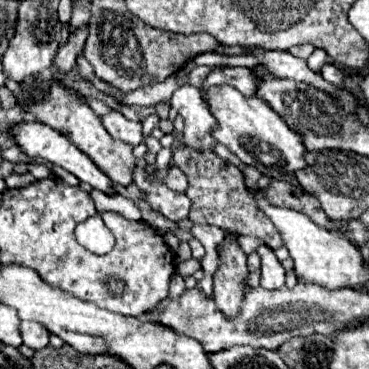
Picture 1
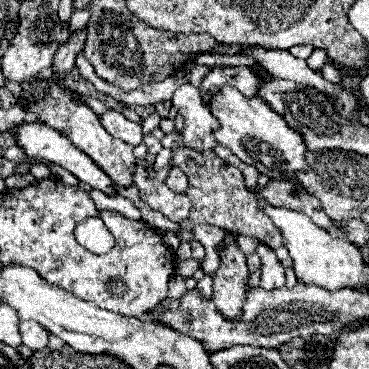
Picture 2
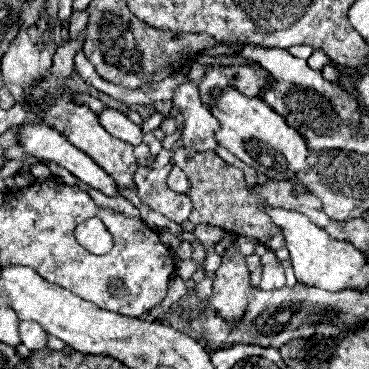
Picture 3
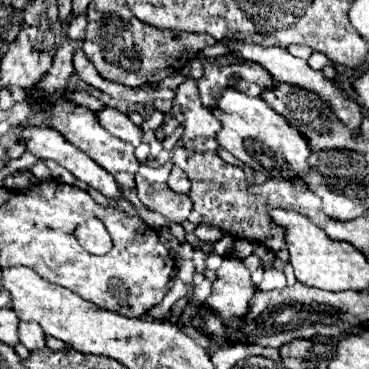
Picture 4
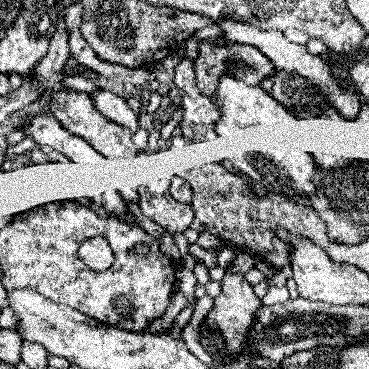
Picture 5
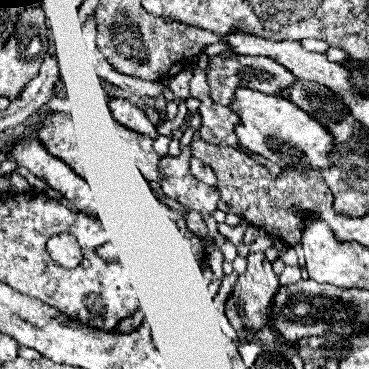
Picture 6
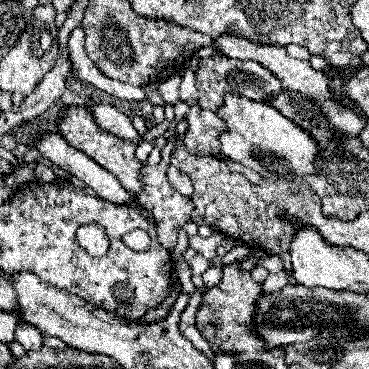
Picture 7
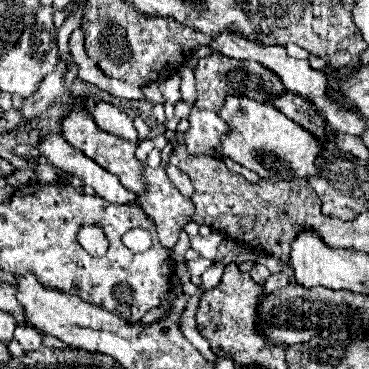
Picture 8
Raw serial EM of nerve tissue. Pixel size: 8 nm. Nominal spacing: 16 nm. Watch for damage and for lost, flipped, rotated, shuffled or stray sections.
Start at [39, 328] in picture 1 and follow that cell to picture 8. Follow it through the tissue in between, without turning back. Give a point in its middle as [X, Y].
[27, 335]

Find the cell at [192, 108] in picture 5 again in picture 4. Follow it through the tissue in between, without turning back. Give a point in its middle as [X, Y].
[201, 126]

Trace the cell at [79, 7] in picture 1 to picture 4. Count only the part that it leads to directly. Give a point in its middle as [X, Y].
[77, 25]

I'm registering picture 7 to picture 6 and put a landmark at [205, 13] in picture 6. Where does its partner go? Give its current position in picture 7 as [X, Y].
[199, 16]

